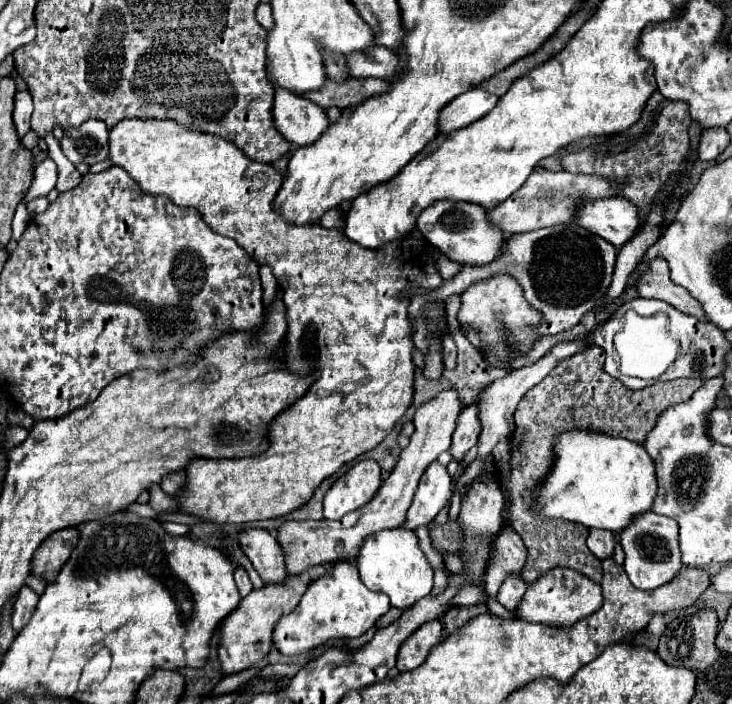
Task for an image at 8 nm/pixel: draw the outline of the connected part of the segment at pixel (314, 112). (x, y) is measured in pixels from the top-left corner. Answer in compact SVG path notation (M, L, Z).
M287 90L275 92L273 118L277 130L293 144L307 146L315 142L329 128L327 110L307 98L293 96Z

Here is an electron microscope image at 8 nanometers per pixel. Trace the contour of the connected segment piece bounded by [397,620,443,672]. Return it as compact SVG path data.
M431 620L431 622L425 622L421 628L417 628L399 648L399 656L397 656L399 672L407 672L423 664L429 650L441 640L443 640L441 620Z

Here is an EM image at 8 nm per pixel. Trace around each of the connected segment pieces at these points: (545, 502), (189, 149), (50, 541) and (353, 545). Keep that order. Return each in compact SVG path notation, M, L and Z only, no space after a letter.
M563 430L553 438L553 460L545 478L531 490L529 512L545 520L569 520L583 524L587 528L605 528L619 532L623 530L635 514L647 512L657 496L657 480L653 460L647 456L645 448L637 442L607 436L597 430Z
M121 120L115 128L109 130L109 156L107 160L111 160L111 164L121 166L139 186L145 194L159 194L159 190L163 190L165 196L169 196L175 204L179 206L191 206L195 210L199 210L199 214L203 216L203 220L207 222L207 226L211 230L215 230L221 236L233 238L259 266L269 266L273 270L273 276L279 278L279 286L283 292L283 304L285 304L285 314L287 314L287 334L285 340L281 344L281 348L277 350L277 360L295 376L311 376L315 382L311 382L311 386L307 388L307 392L297 398L293 404L289 404L283 412L279 412L275 416L275 420L269 422L267 426L267 440L269 440L269 448L259 454L259 456L243 456L243 458L233 458L233 460L209 460L209 458L191 458L191 462L187 462L187 490L183 490L183 494L179 494L177 504L179 504L179 512L183 514L191 514L195 518L199 518L201 522L209 522L215 526L227 526L227 524L245 524L245 522L253 522L253 520L267 520L267 518L279 518L299 506L303 506L311 496L313 490L331 474L335 474L343 464L353 462L357 456L373 450L395 426L395 422L405 414L405 410L411 404L413 398L413 362L411 362L411 350L413 350L413 340L411 340L411 324L407 318L407 306L409 306L409 284L415 280L419 282L419 286L425 288L437 288L443 280L439 276L439 270L433 264L433 246L429 248L429 244L423 240L419 244L413 246L411 238L403 238L401 242L391 242L387 246L383 246L381 250L367 250L355 242L351 242L345 234L341 234L339 230L327 230L319 224L311 224L311 226L291 226L287 224L283 218L279 218L279 214L275 214L271 210L271 202L283 182L283 178L275 172L273 166L265 166L265 164L257 164L251 162L237 146L233 146L233 142L223 140L219 136L211 136L211 134L203 134L203 132L195 132L189 130L185 126L181 126L179 122L173 120Z
M63 528L55 534L51 534L35 552L33 558L33 574L43 576L47 582L53 582L53 578L59 574L61 566L71 556L71 550L79 542L79 530L77 528Z
M443 390L439 392L435 398L431 398L429 402L421 404L415 412L413 424L415 424L415 432L409 438L407 448L401 450L399 454L399 462L395 464L393 472L389 474L389 478L381 484L381 488L377 490L375 498L351 512L345 514L345 518L341 520L303 520L303 522L283 522L277 530L277 538L283 546L285 552L285 562L287 562L287 572L289 574L301 574L303 570L311 568L311 566L319 566L319 564L329 564L335 560L349 560L353 562L359 554L359 546L363 544L363 540L375 532L381 530L391 530L391 528L399 528L405 522L405 514L411 506L415 488L419 484L421 474L425 472L425 468L437 460L437 456L445 450L449 450L451 446L451 436L455 432L455 422L459 412L463 410L463 404L459 400L457 390Z

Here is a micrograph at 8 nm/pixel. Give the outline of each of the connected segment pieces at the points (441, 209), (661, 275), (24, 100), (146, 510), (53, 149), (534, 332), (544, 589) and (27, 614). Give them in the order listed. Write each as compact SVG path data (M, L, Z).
M435 202L419 216L417 228L427 242L431 242L447 258L459 264L487 264L495 260L495 256L499 254L499 246L503 244L503 234L499 232L499 228L491 228L487 224L487 210L471 202Z
M653 258L649 262L649 272L637 282L637 294L641 298L663 300L683 314L691 314L701 322L709 322L709 318L703 318L703 308L699 306L699 302L695 302L695 298L691 298L687 290L671 282L667 262L663 262L663 258Z
M17 92L15 94L15 110L13 110L13 122L15 122L15 130L17 136L23 138L29 130L31 130L31 114L33 114L33 100L31 94L25 92Z
M133 503L127 509L127 511L133 511L141 517L156 518L159 513L156 512L149 504Z
M47 134L45 144L47 144L47 148L49 148L49 156L53 158L53 162L55 162L57 168L59 168L59 174L57 174L57 190L59 190L59 192L65 192L65 190L75 188L75 184L81 182L81 174L75 170L75 166L73 166L73 164L65 158L65 154L59 150L59 142L55 140L53 134Z
M495 274L483 282L475 282L475 286L469 286L461 294L459 322L465 330L473 328L477 332L479 340L483 342L479 350L485 356L495 356L505 368L511 368L511 360L527 354L533 348L533 344L539 340L539 322L543 322L543 314L539 314L537 310L531 310L531 304L523 298L523 288L519 286L519 282L515 282L515 278L511 278L511 274Z
M555 568L543 572L535 582L527 584L527 592L523 594L515 614L519 614L527 622L537 622L547 626L571 626L573 622L599 610L601 602L603 602L601 586L597 582L591 582L587 576L571 568Z
M23 586L15 598L15 604L13 604L11 622L13 622L15 632L21 632L21 628L31 620L37 604L39 604L39 594L33 592L29 586Z

